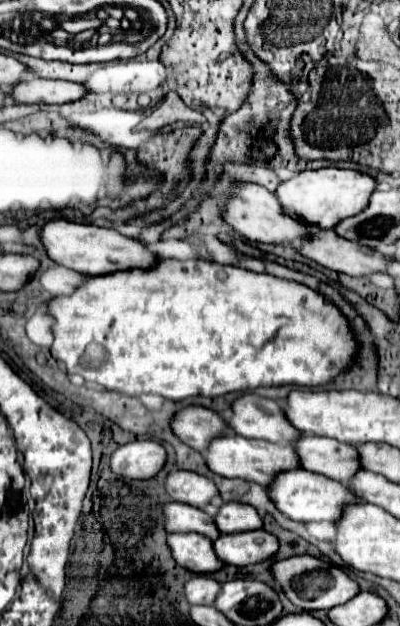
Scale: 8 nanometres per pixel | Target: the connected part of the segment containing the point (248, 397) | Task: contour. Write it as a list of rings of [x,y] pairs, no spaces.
[[[244,393],[232,401],[230,413],[226,425],[236,435],[270,443],[294,443],[294,439],[298,439],[298,431],[282,419],[282,409],[272,399]]]

